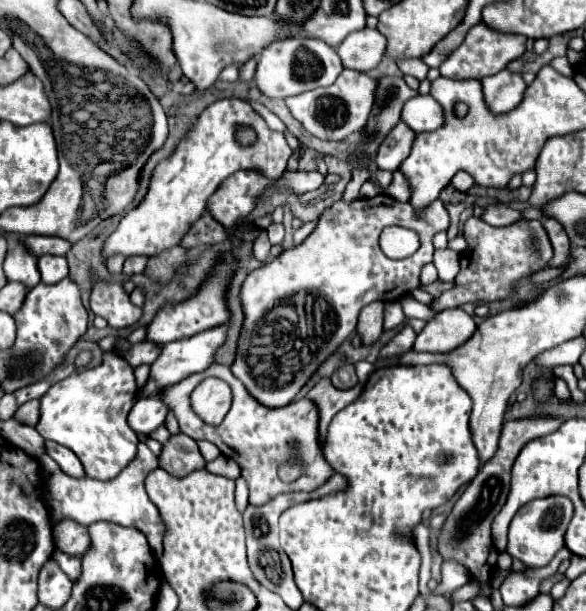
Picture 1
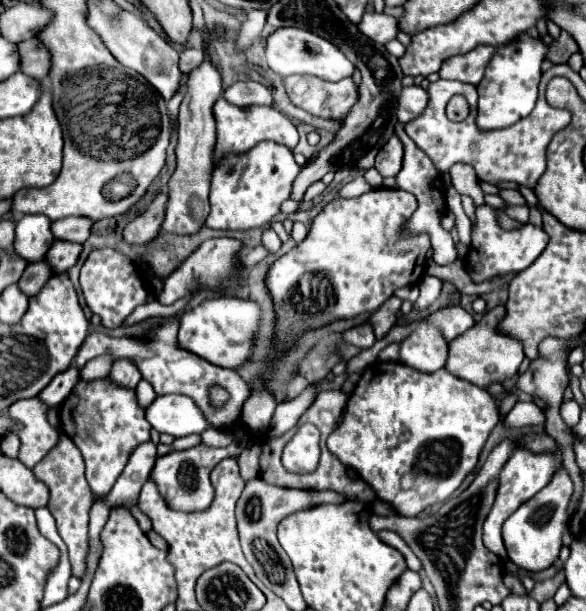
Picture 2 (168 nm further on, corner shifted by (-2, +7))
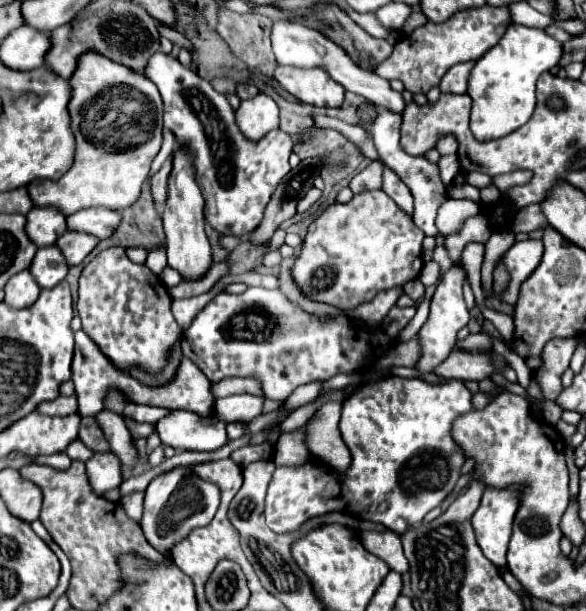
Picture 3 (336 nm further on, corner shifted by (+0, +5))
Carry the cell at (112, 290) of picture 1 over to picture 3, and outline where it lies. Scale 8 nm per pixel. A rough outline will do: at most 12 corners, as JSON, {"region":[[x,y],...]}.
{"region":[[120,246],[80,276],[82,330],[122,372],[162,372],[172,298]]}

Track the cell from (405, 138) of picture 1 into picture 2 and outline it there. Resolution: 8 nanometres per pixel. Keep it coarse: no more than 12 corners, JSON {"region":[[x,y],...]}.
{"region":[[396,134],[376,156],[382,176],[396,176],[402,168],[402,142]]}

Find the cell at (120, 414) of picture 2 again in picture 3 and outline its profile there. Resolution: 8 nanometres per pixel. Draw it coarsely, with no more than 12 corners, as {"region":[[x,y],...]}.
{"region":[[114,454],[86,462],[92,490],[102,496],[122,482],[120,460]]}

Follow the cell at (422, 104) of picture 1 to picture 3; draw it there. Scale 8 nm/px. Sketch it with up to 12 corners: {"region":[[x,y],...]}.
{"region":[[278,20],[272,50],[284,66],[322,66],[346,90],[402,112],[388,80],[360,68],[322,32]]}

